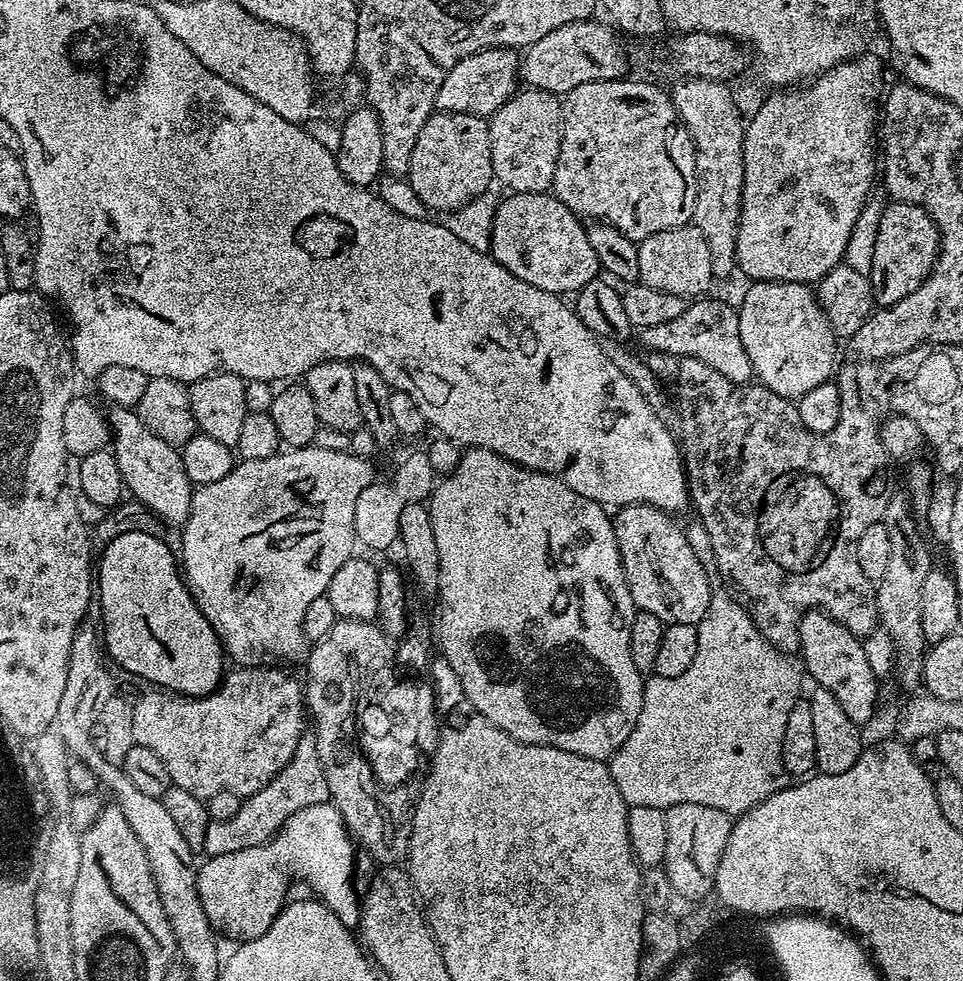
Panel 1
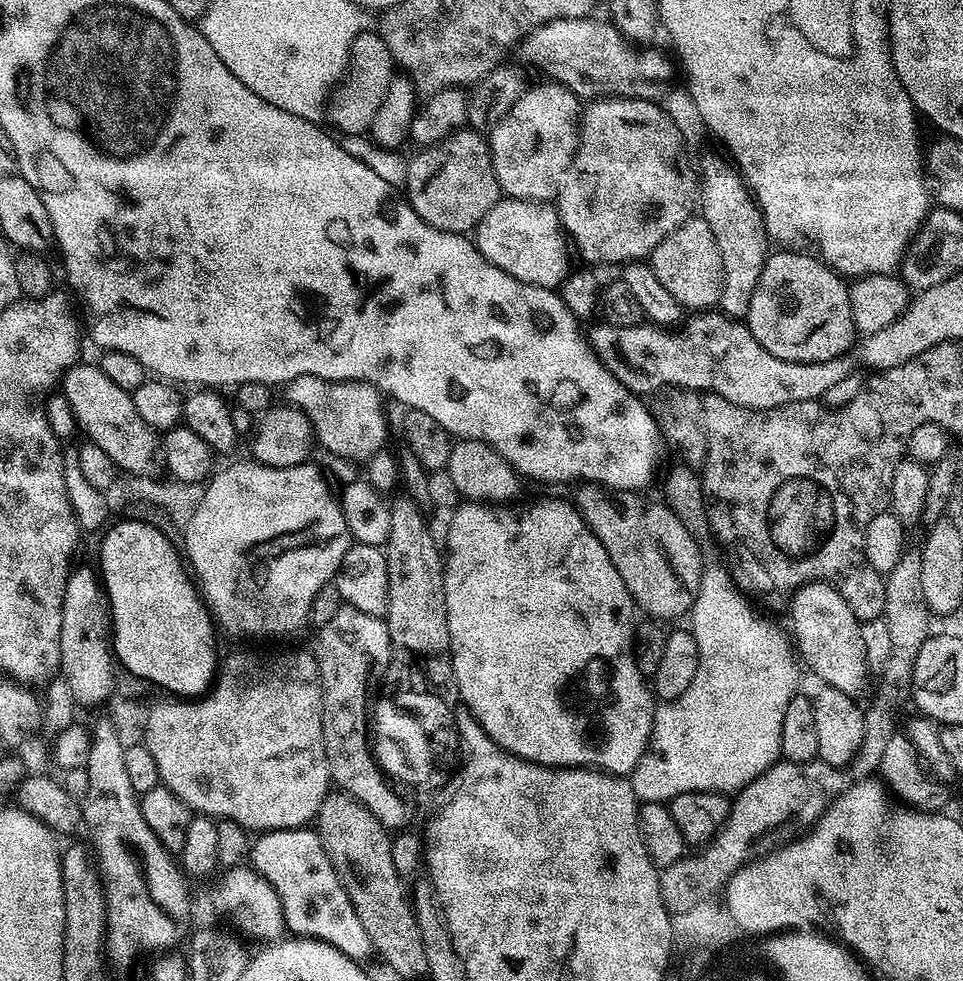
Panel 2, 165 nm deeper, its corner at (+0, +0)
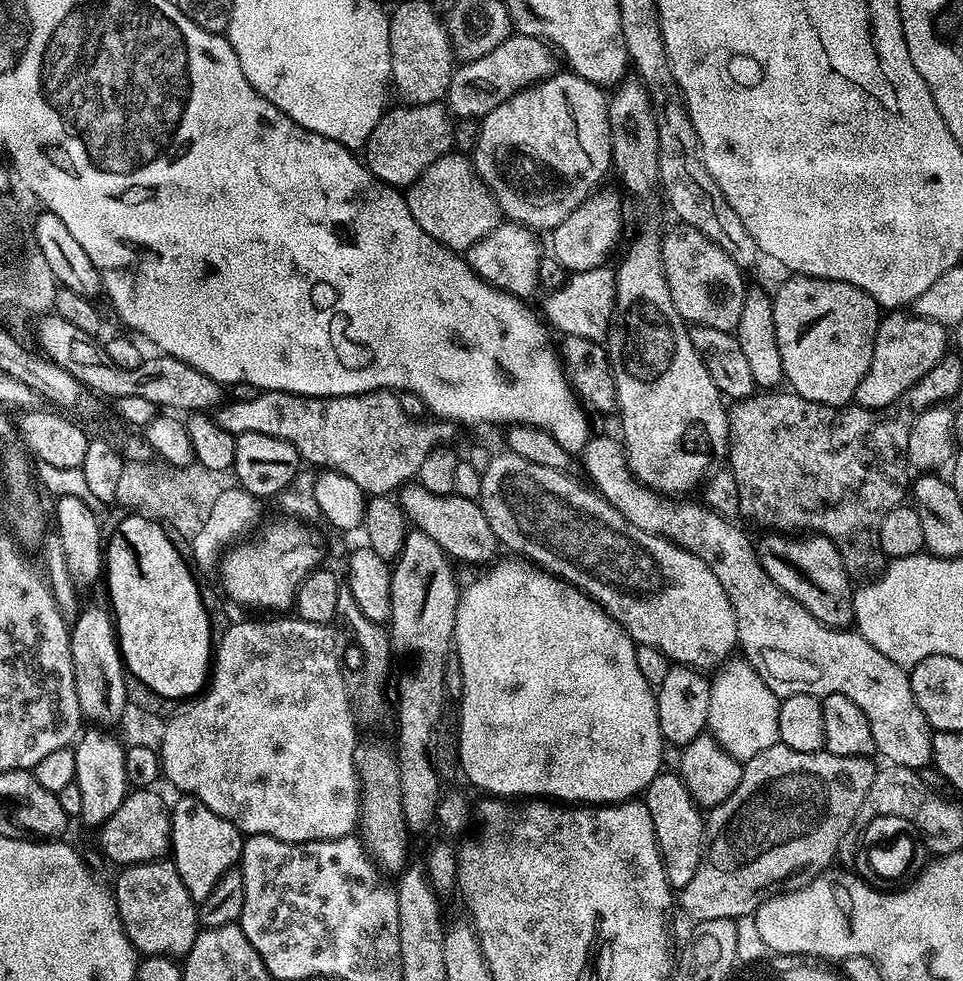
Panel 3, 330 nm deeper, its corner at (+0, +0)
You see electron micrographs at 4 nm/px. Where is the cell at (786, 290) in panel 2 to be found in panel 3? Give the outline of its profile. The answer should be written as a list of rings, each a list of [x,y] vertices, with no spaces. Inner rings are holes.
[[[795,274],[789,275],[787,278],[789,280],[786,281],[777,292],[774,292],[774,295],[772,296],[772,309],[774,310],[774,338],[778,344],[778,354],[782,358],[782,370],[784,371],[784,380],[786,381],[787,387],[810,402],[818,402],[819,404],[825,404],[826,406],[834,406],[835,408],[851,405],[858,388],[858,382],[862,382],[866,370],[870,368],[870,358],[874,354],[876,331],[878,330],[878,326],[882,319],[882,309],[880,305],[874,302],[874,298],[870,298],[870,294],[866,294],[862,290],[858,290],[846,282],[823,280],[817,276],[798,276]]]

